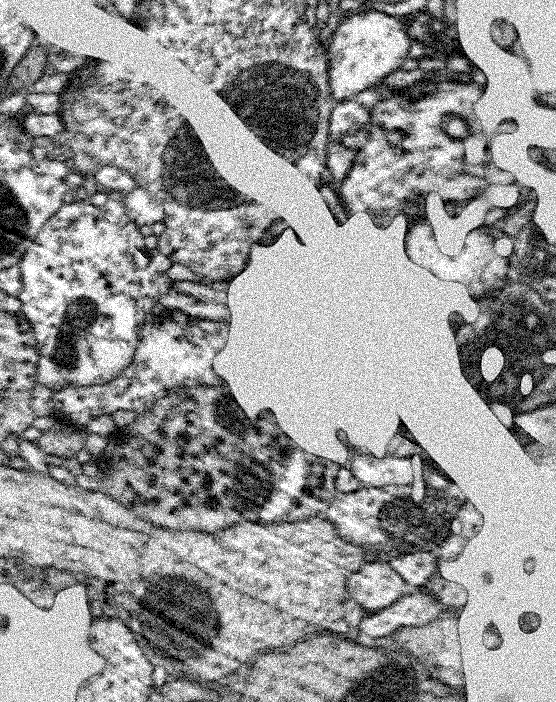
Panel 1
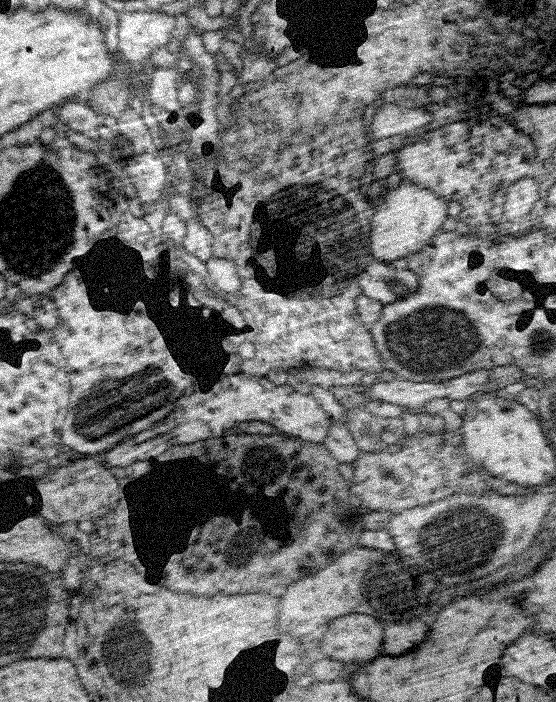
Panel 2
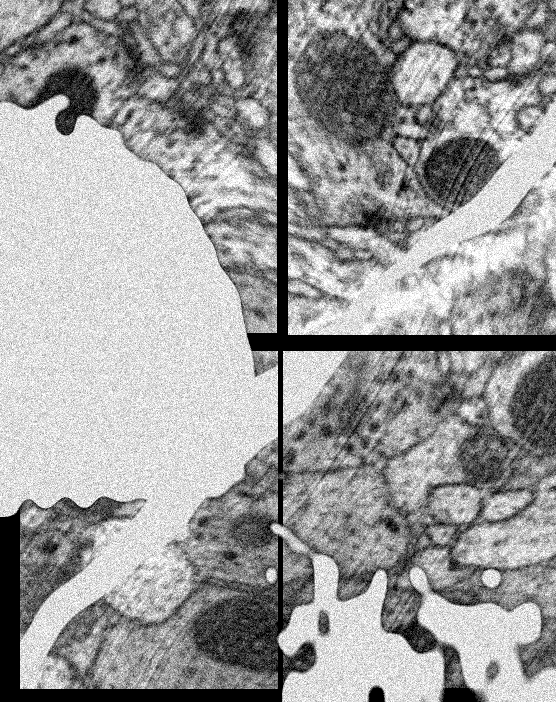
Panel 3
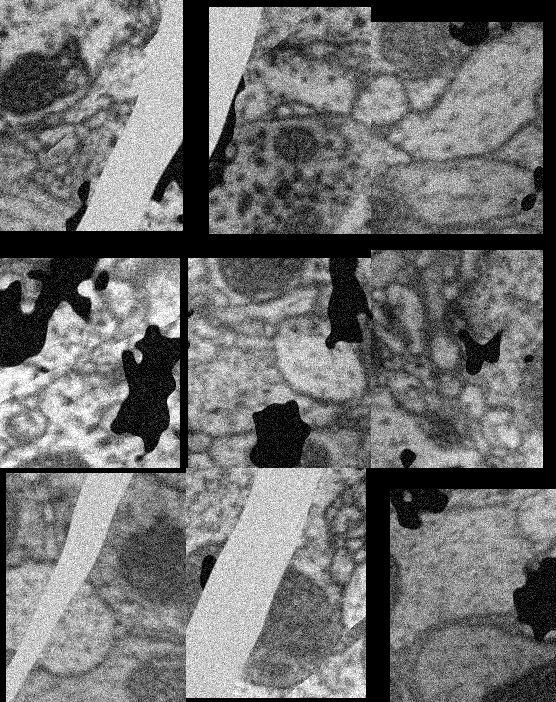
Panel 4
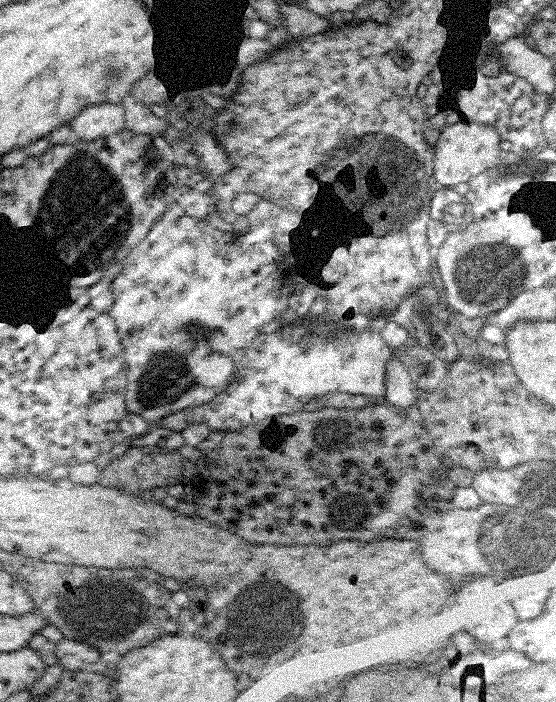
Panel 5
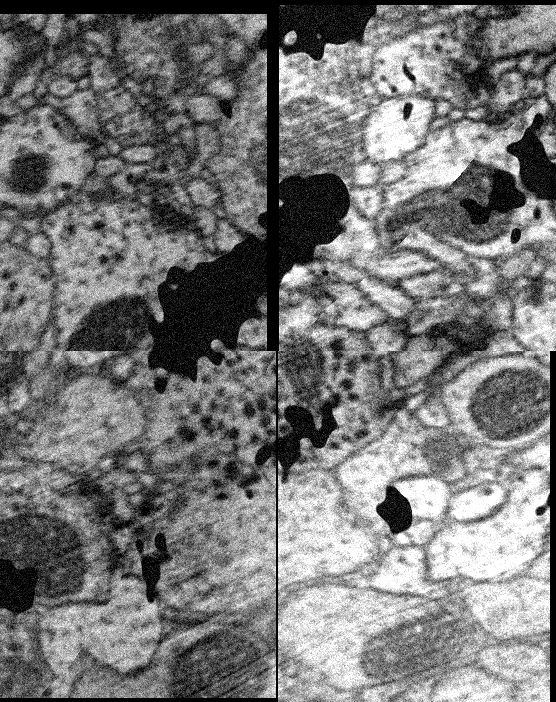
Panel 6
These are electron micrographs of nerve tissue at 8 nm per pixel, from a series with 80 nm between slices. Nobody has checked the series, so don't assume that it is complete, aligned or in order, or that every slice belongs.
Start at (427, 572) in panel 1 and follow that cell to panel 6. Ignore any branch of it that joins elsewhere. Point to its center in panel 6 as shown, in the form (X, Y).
(482, 501)

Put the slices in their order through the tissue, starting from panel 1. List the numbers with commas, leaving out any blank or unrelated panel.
1, 5, 4, 2, 3, 6

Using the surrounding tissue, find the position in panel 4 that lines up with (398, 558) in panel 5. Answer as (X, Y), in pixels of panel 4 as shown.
(503, 524)

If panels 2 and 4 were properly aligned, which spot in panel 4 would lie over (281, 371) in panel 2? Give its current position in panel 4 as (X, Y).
(311, 44)

